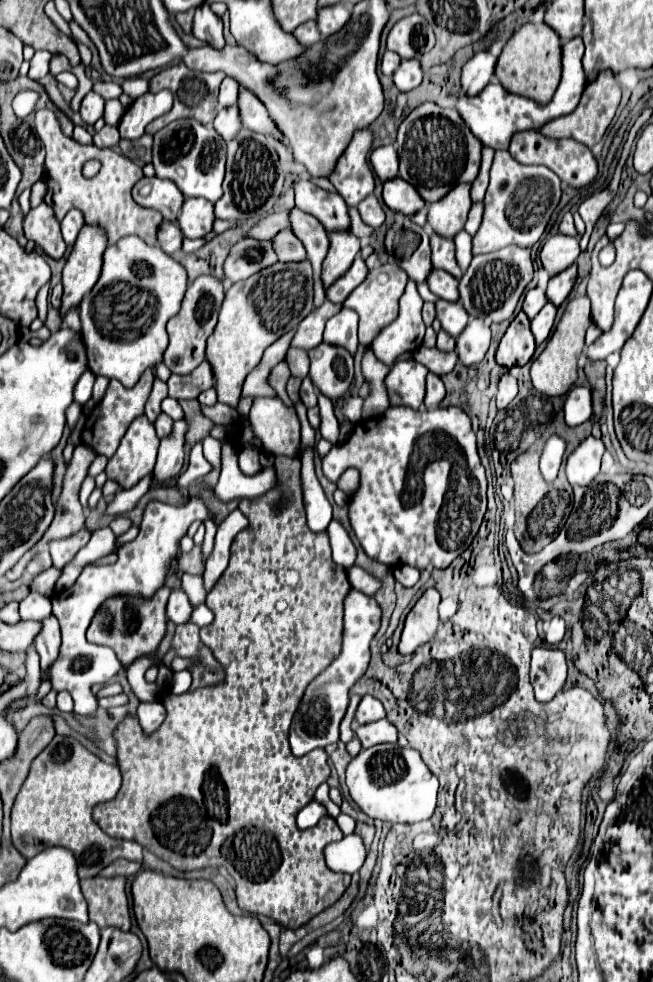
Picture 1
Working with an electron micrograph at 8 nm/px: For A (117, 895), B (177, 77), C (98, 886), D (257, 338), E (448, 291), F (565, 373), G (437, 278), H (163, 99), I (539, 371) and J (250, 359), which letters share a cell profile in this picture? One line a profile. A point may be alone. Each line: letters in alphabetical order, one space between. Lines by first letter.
A C
B
D J
E G
F I
H

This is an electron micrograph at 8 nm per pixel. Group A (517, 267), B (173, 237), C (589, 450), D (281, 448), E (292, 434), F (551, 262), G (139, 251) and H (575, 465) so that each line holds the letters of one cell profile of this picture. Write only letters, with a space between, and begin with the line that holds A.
A
B
C H
D E
F
G

